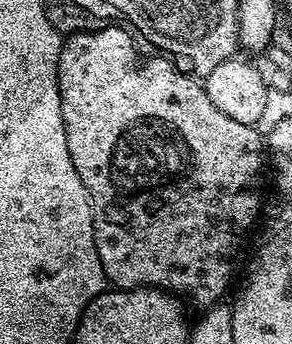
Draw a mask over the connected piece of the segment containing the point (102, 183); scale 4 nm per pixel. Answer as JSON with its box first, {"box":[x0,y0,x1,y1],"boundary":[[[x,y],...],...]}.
{"box":[58,25,264,309],"boundary":[[[122,25],[96,28],[94,31],[75,31],[71,34],[63,42],[60,53],[58,88],[62,98],[64,133],[68,137],[68,153],[72,153],[72,165],[76,165],[76,173],[80,181],[84,181],[90,206],[94,209],[94,240],[107,280],[118,289],[153,287],[167,293],[177,293],[179,296],[187,295],[200,307],[199,309],[211,308],[217,304],[223,298],[221,295],[230,287],[230,278],[234,275],[234,258],[237,257],[246,234],[253,227],[255,230],[264,207],[264,202],[262,203],[264,139],[257,126],[249,127],[240,121],[232,121],[228,113],[220,113],[220,109],[212,105],[205,86],[195,76],[185,75],[169,59],[139,51],[134,44],[134,36]]]}

